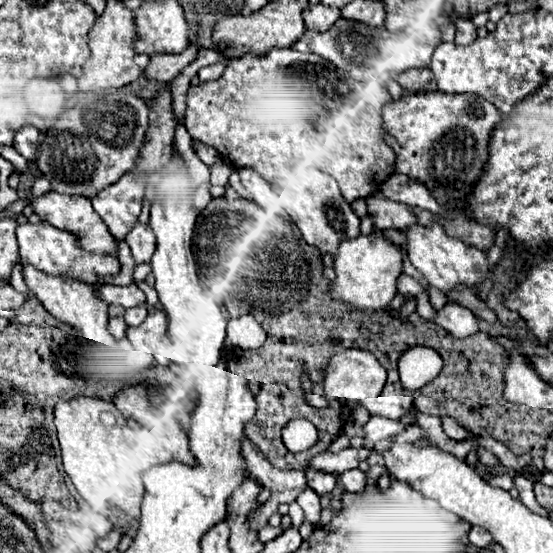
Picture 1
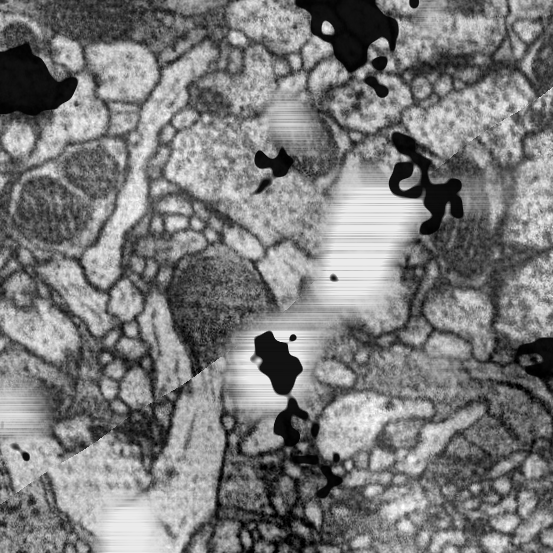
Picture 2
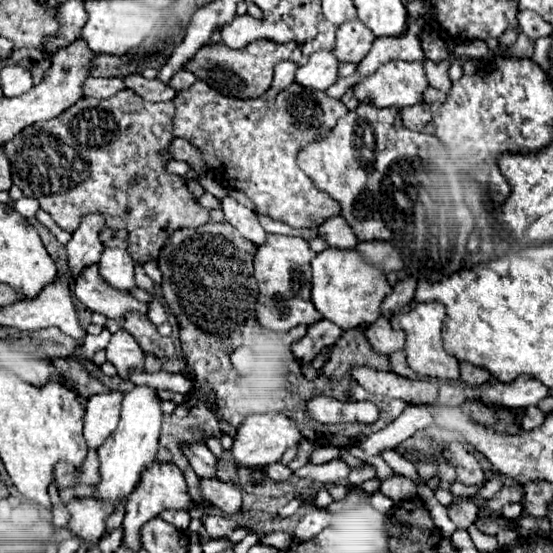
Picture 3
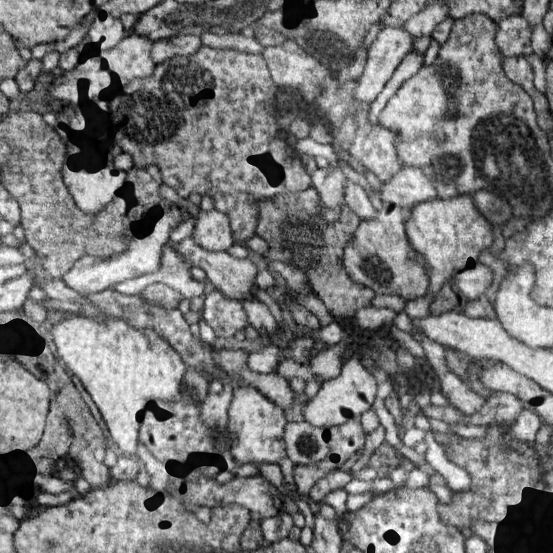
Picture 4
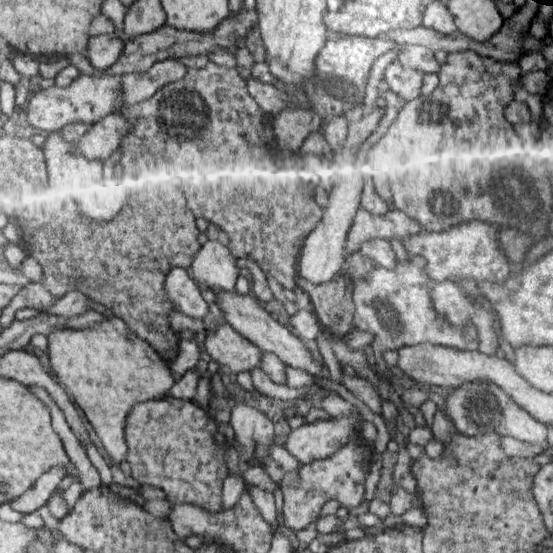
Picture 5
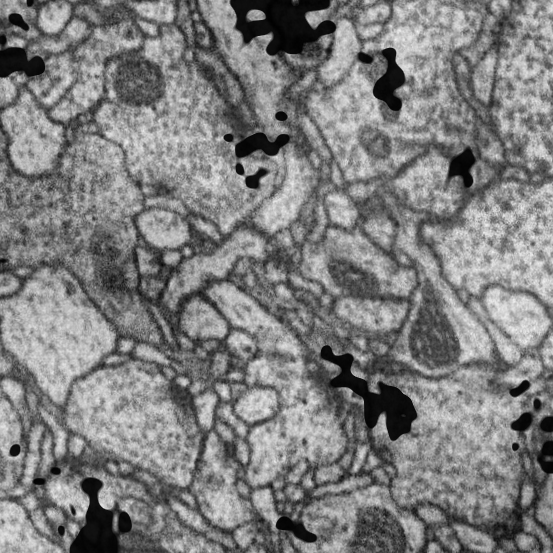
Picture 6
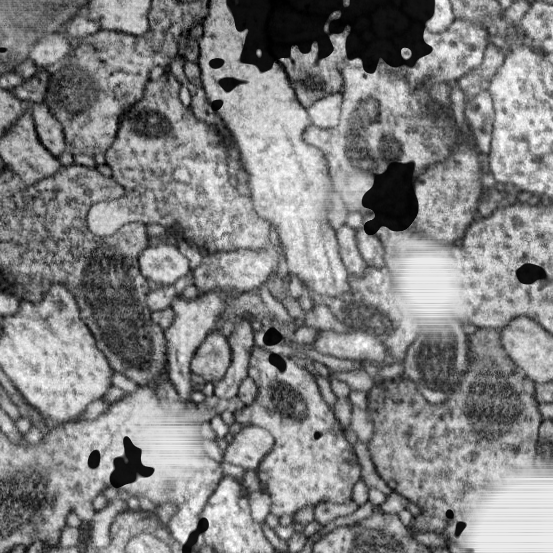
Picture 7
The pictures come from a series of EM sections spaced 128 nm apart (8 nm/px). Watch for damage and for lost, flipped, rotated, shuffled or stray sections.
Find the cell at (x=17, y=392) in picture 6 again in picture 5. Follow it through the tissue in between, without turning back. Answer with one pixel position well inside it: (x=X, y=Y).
(x=29, y=503)

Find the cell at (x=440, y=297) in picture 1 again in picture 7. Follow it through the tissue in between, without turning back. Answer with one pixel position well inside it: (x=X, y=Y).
(x=390, y=130)

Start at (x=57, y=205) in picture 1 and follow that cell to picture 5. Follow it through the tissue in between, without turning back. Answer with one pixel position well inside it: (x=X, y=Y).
(x=243, y=313)

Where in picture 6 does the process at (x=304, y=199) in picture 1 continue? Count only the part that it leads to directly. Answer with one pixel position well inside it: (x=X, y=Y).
(x=347, y=263)

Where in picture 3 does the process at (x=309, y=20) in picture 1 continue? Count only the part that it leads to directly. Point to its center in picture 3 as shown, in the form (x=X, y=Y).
(x=285, y=72)

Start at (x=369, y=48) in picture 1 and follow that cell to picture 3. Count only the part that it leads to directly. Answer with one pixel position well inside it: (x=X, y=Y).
(x=399, y=84)

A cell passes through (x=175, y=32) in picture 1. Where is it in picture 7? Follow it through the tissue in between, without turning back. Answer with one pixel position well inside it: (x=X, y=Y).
(x=121, y=4)

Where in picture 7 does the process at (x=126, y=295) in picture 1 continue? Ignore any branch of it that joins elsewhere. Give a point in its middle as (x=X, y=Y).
(x=248, y=392)

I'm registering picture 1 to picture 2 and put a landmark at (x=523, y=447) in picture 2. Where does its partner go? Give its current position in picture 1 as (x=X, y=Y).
(x=551, y=418)

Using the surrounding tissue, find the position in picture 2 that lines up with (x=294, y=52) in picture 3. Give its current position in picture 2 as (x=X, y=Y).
(x=288, y=79)

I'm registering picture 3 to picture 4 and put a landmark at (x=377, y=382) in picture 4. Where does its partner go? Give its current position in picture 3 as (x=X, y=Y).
(x=282, y=428)

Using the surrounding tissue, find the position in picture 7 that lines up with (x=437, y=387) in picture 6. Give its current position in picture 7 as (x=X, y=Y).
(x=444, y=419)

